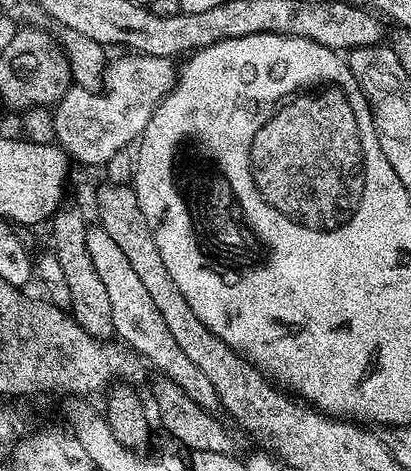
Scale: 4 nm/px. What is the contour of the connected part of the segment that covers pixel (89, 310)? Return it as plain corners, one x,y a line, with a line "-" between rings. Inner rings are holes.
70,203
61,206
50,220
50,228
52,227
50,251
55,255
58,265
62,265
62,277
66,277
66,285
70,293
71,318
94,338
108,341
116,334
112,320
114,313
110,309
110,297
106,294
102,280
98,278
98,272
94,270
94,261
90,261
90,252
86,247
90,221
84,216
84,211
78,204

